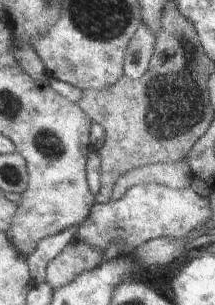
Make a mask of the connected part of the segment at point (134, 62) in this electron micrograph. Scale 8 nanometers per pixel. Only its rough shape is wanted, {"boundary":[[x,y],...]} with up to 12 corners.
{"boundary":[[140,26],[127,45],[123,73],[142,77],[155,51],[151,31]]}

